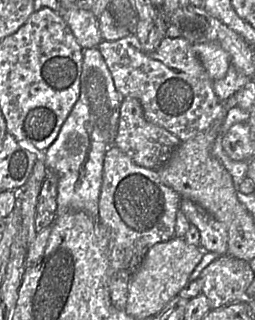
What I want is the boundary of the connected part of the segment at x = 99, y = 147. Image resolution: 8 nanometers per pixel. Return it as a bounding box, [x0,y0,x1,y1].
[43,47,122,220]

